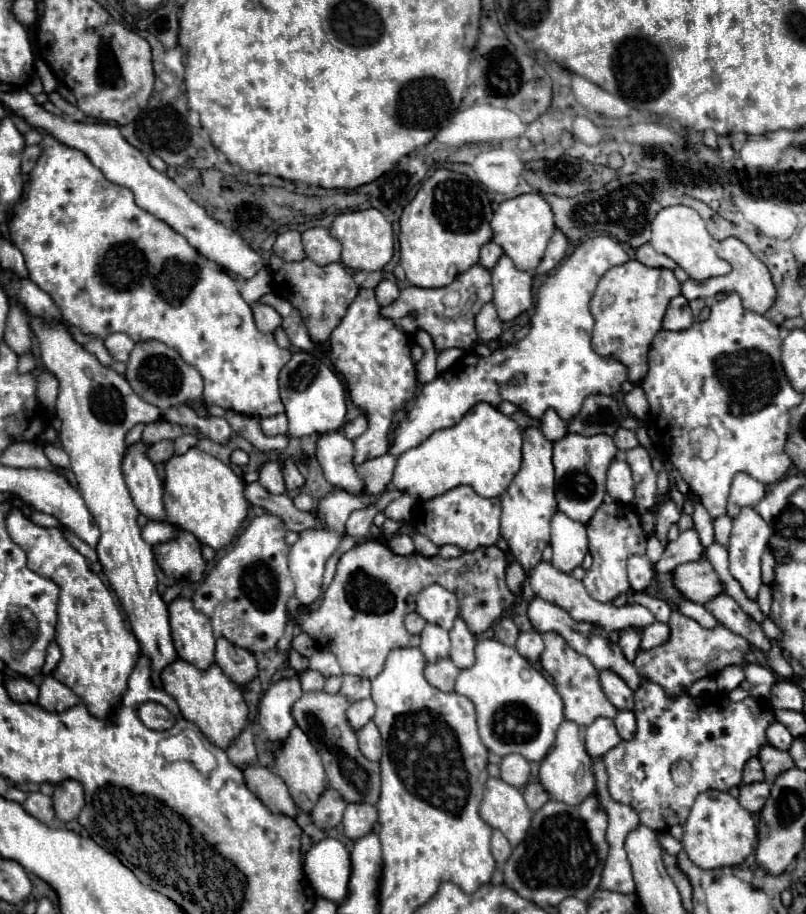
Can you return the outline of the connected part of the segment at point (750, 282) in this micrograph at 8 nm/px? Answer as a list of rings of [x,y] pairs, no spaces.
[[[729,237],[729,239],[723,239],[721,245],[719,245],[719,251],[717,251],[719,257],[723,257],[725,261],[731,263],[731,273],[723,275],[723,277],[715,277],[715,279],[707,279],[703,283],[697,283],[693,279],[687,279],[683,283],[683,297],[687,297],[689,301],[691,299],[707,299],[707,297],[715,297],[717,293],[739,293],[741,299],[743,299],[743,307],[749,309],[749,311],[755,311],[755,313],[765,313],[773,301],[775,301],[775,285],[771,281],[771,273],[769,269],[747,249],[747,245],[735,237]]]

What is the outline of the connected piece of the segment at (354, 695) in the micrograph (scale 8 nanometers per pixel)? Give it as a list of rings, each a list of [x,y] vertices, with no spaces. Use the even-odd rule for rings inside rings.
[[[343,675],[341,693],[353,703],[359,699],[367,699],[371,695],[371,681],[357,675]]]

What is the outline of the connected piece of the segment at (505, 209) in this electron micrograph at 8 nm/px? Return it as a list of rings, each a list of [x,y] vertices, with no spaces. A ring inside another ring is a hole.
[[[537,193],[505,199],[499,205],[499,209],[495,211],[495,215],[491,219],[491,227],[493,227],[493,241],[497,245],[503,245],[505,255],[509,255],[515,261],[515,267],[523,269],[523,271],[535,271],[535,267],[539,265],[539,261],[545,255],[545,247],[547,247],[551,235],[557,229],[551,207]]]

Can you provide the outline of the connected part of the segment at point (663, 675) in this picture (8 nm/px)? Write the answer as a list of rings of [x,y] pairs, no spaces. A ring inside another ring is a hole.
[[[679,611],[671,613],[667,625],[671,629],[669,639],[663,645],[653,647],[649,651],[639,649],[635,661],[637,661],[637,671],[645,679],[661,685],[669,697],[683,695],[685,691],[689,691],[689,687],[695,681],[707,675],[713,677],[727,665],[739,665],[739,667],[745,665],[745,653],[749,651],[751,645],[741,635],[729,631],[725,625],[717,623],[713,629],[705,629],[695,619],[689,619]]]

